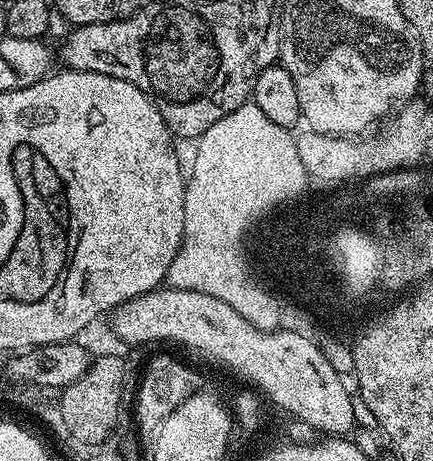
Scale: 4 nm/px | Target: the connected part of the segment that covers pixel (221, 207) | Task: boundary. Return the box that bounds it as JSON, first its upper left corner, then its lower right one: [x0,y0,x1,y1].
[167,100,310,332]

